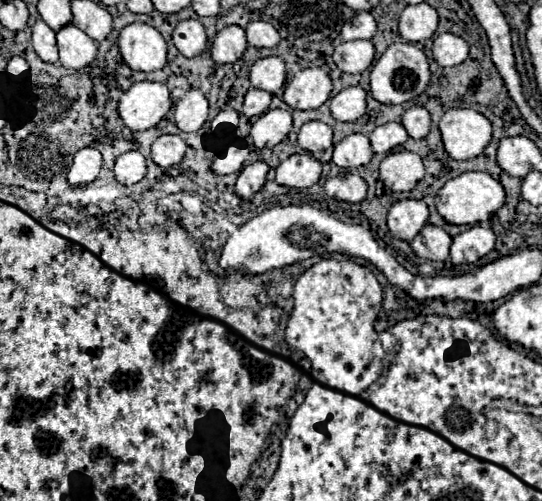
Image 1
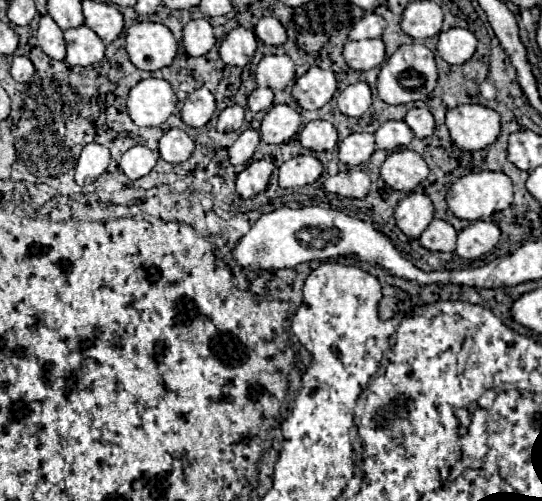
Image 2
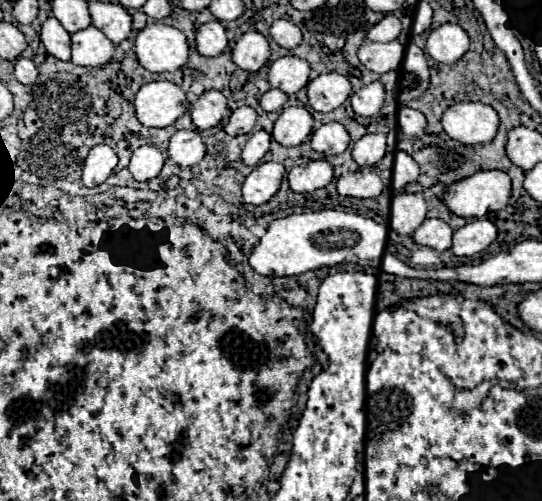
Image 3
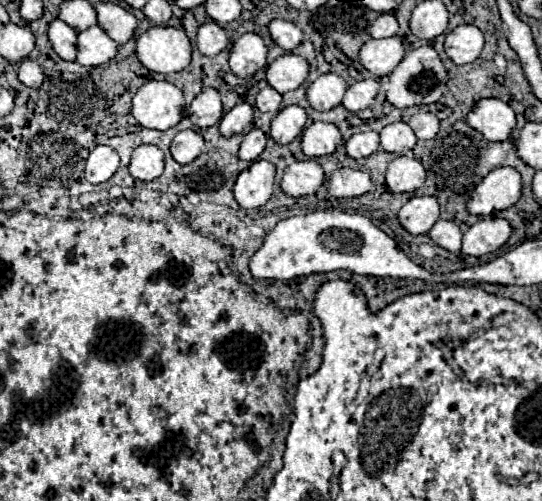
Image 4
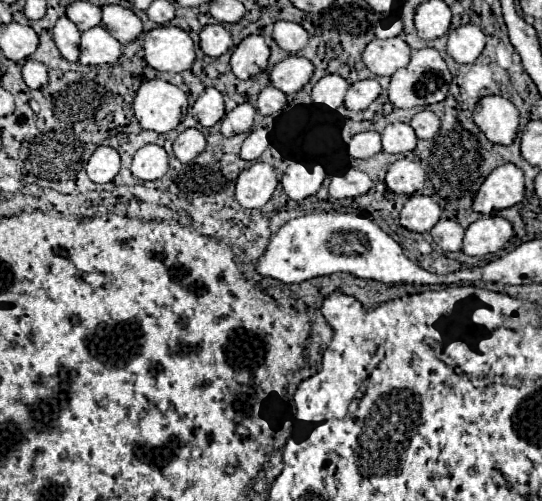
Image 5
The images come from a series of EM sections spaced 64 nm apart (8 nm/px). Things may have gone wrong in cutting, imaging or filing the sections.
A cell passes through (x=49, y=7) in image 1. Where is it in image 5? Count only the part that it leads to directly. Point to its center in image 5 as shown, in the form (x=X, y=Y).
(x=86, y=15)

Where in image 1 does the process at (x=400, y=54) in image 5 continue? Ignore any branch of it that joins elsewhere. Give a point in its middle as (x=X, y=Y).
(x=351, y=57)

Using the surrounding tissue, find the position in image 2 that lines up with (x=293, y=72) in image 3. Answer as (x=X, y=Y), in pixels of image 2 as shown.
(x=283, y=70)

